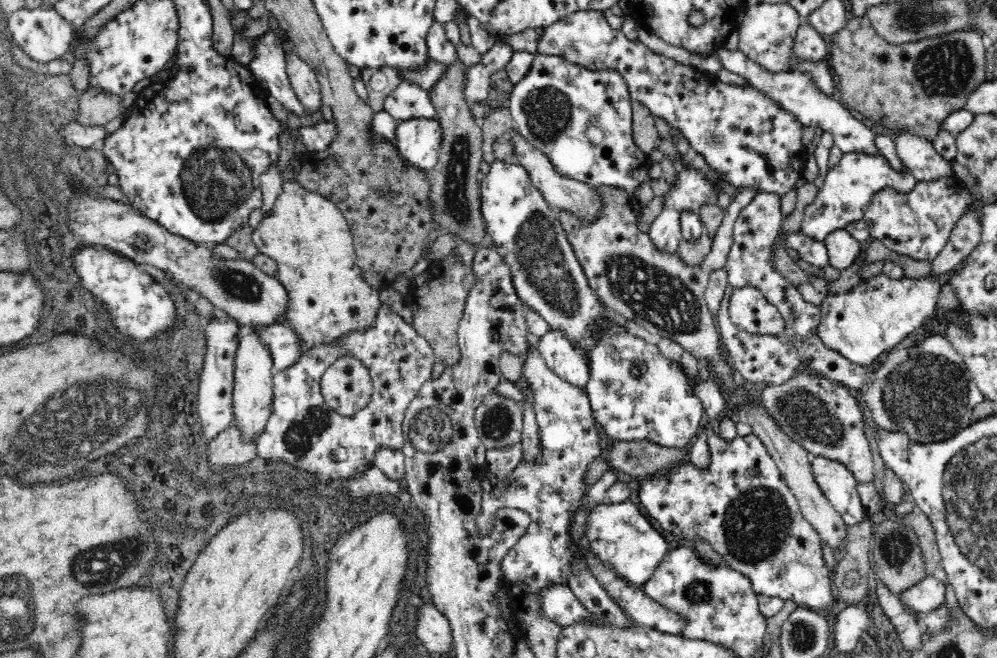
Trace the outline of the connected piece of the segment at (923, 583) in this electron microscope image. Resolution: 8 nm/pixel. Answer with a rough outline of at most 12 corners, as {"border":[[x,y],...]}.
{"border":[[933,574],[903,592],[922,614],[945,604],[948,584]]}

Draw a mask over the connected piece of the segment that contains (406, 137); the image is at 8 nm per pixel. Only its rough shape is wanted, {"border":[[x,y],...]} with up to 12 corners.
{"border":[[439,117],[398,123],[395,146],[428,171],[443,141]]}

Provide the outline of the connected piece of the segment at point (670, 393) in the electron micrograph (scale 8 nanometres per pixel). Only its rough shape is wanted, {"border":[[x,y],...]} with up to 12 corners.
{"border":[[629,329],[586,385],[614,440],[684,446],[704,409],[680,362]]}

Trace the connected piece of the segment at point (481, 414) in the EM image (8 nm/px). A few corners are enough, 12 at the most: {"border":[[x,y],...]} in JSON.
{"border":[[497,389],[474,408],[487,449],[518,442],[520,400]]}

